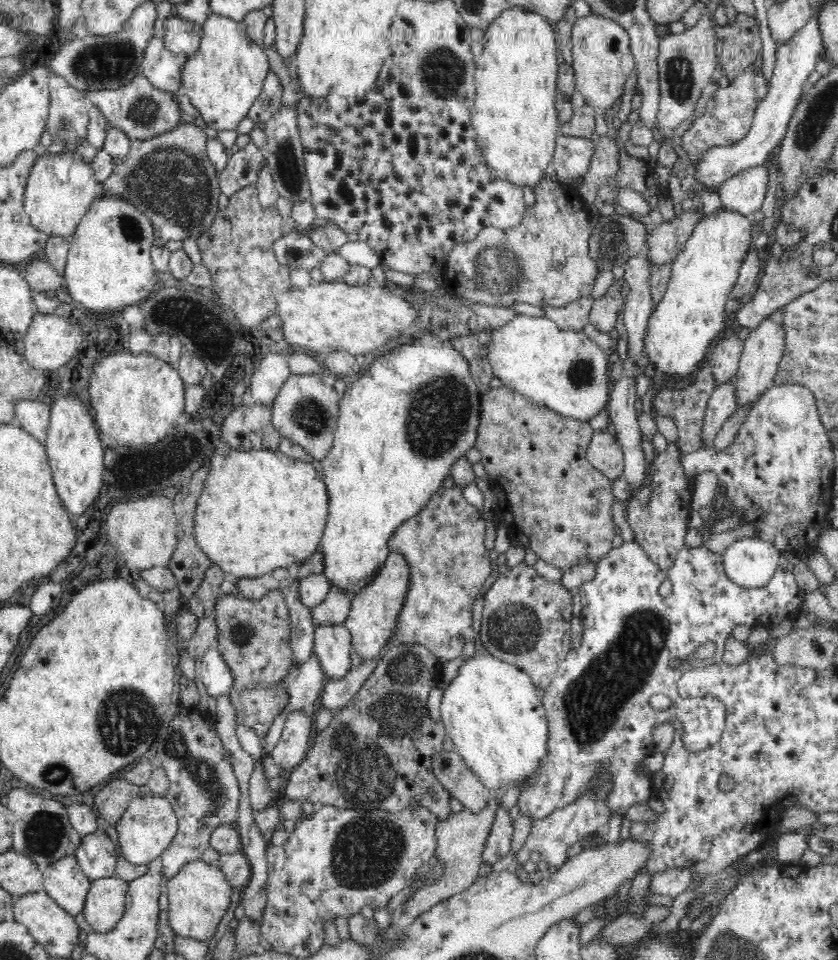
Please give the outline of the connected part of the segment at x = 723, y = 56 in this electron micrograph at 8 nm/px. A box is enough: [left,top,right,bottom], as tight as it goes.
[715,14,762,81]

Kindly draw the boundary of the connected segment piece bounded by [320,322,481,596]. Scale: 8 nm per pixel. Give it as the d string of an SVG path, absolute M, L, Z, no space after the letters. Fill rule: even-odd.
M428 322L420 330L420 336L412 340L412 344L403 344L390 350L390 354L384 354L376 358L376 362L356 380L347 386L342 398L339 400L339 417L334 433L334 443L330 447L328 454L321 460L322 473L320 478L324 481L328 493L328 516L324 526L324 532L320 539L320 549L323 554L325 578L329 580L332 587L337 590L348 592L351 596L362 591L371 580L379 574L380 568L386 562L386 556L390 553L388 550L388 540L394 534L395 530L405 520L416 516L425 504L431 499L438 488L442 487L444 478L451 474L452 465L458 458L465 456L466 452L476 444L476 429L479 427L481 413L481 392L477 389L473 376L469 371L469 362L465 356L457 351L450 341L438 340L432 324Z

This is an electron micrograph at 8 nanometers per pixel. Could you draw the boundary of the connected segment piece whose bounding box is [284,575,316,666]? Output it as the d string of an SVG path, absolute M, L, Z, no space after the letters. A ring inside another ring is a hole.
M293 575L291 584L284 589L285 601L291 618L291 644L294 656L291 658L300 666L314 654L314 636L316 627L313 623L313 614L302 601L299 595L300 578Z

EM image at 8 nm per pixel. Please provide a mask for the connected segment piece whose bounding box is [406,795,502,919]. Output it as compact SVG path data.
M502 795L493 796L480 812L472 812L465 807L460 812L451 811L447 819L438 822L435 830L437 838L435 854L438 854L439 860L444 862L446 869L437 884L422 886L411 896L406 905L406 914L410 919L427 912L429 908L432 908L439 901L464 892L478 878L478 871L483 862L481 853L484 852L497 810L502 805L501 798Z

